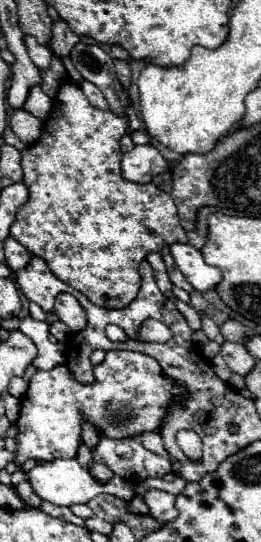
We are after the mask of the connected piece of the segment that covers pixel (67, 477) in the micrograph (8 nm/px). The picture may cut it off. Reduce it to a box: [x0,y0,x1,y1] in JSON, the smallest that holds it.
[26,459,134,507]

